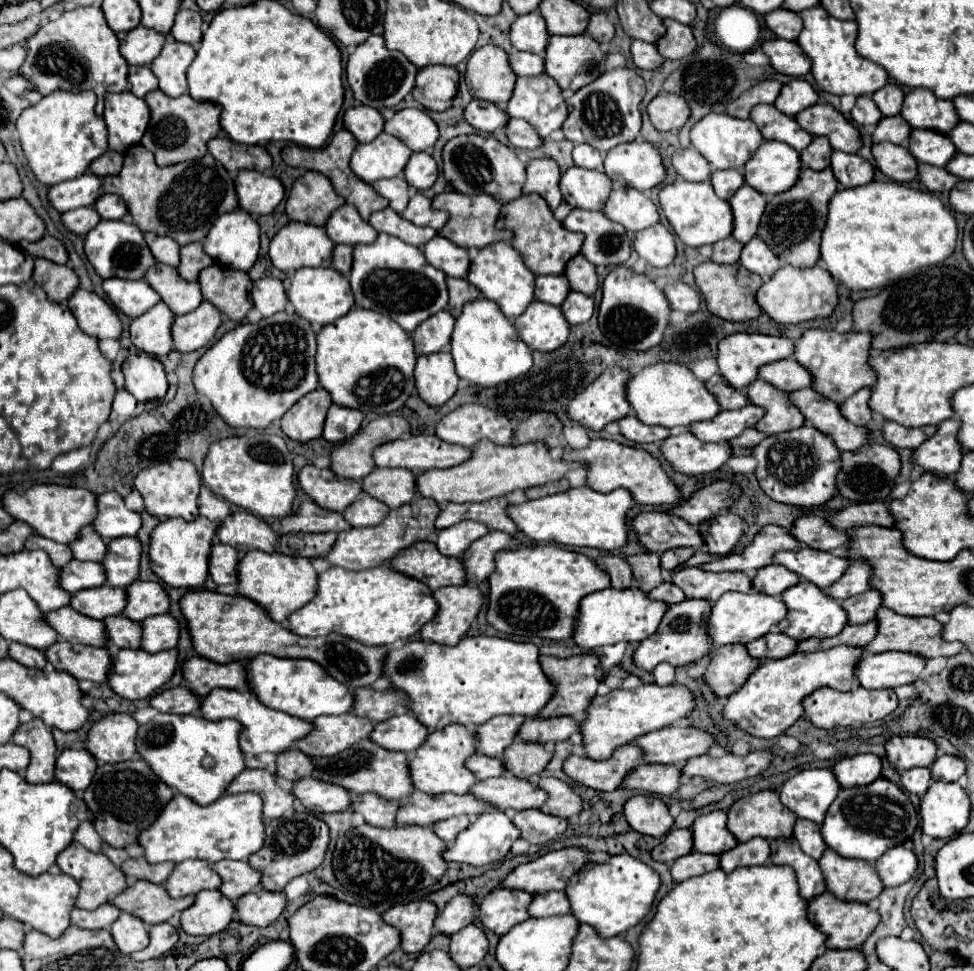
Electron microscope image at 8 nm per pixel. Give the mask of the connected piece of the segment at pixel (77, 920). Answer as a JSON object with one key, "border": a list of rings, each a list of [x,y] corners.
{"border":[[[102,904],[96,910],[72,910],[72,924],[88,930],[98,930],[98,928],[110,928],[110,924],[118,918],[120,910],[114,908],[114,904]]]}

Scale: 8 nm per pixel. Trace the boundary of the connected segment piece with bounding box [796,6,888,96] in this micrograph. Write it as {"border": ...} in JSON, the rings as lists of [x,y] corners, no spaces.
{"border":[[[822,6],[802,10],[800,18],[804,22],[804,28],[796,42],[810,56],[812,76],[820,90],[836,94],[836,96],[844,96],[844,94],[866,96],[866,94],[874,94],[878,88],[888,84],[888,74],[882,66],[856,54],[854,40],[856,40],[858,26],[854,20],[850,20],[850,22],[836,20],[836,18],[828,16]]]}

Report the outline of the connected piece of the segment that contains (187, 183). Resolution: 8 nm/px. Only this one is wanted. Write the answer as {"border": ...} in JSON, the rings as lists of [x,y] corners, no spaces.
{"border":[[[140,144],[124,152],[120,174],[106,176],[102,180],[102,192],[118,194],[126,202],[132,222],[142,232],[170,236],[178,246],[200,242],[218,216],[238,208],[234,180],[210,154],[200,160],[160,168],[154,162],[154,154]]]}

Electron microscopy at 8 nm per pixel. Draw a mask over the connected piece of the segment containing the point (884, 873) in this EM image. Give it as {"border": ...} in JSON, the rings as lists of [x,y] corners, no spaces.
{"border":[[[908,844],[894,846],[874,862],[874,868],[886,888],[894,888],[910,880],[918,868],[918,860]]]}

